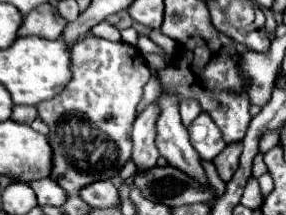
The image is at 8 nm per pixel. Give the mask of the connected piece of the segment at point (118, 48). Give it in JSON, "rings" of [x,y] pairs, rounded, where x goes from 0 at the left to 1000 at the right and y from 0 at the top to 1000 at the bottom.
{"rings":[[[332,163],[297,172],[290,191],[262,200],[248,228],[255,256],[255,367],[234,405],[171,470],[129,488],[136,553],[171,591],[171,665],[185,702],[178,740],[178,833],[192,833],[234,907],[262,907],[262,888],[346,842],[346,833],[395,833],[416,814],[430,767],[458,740],[458,591],[479,544],[479,488],[500,451],[500,405],[521,377],[521,312],[486,247],[479,219],[430,200],[430,191],[374,191]]]}

